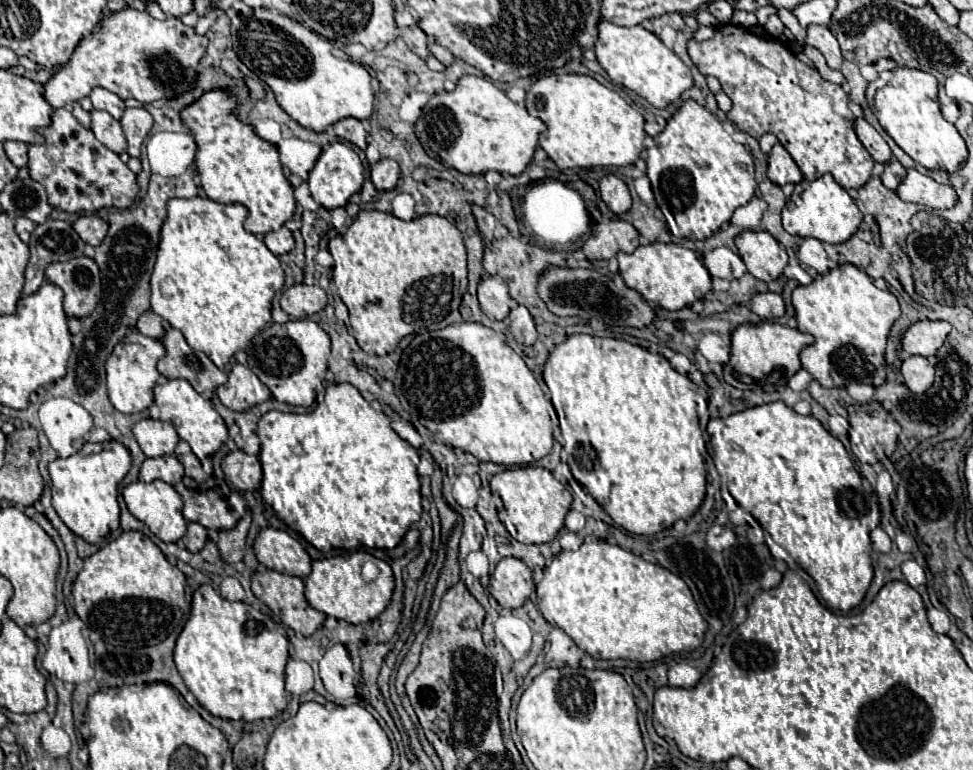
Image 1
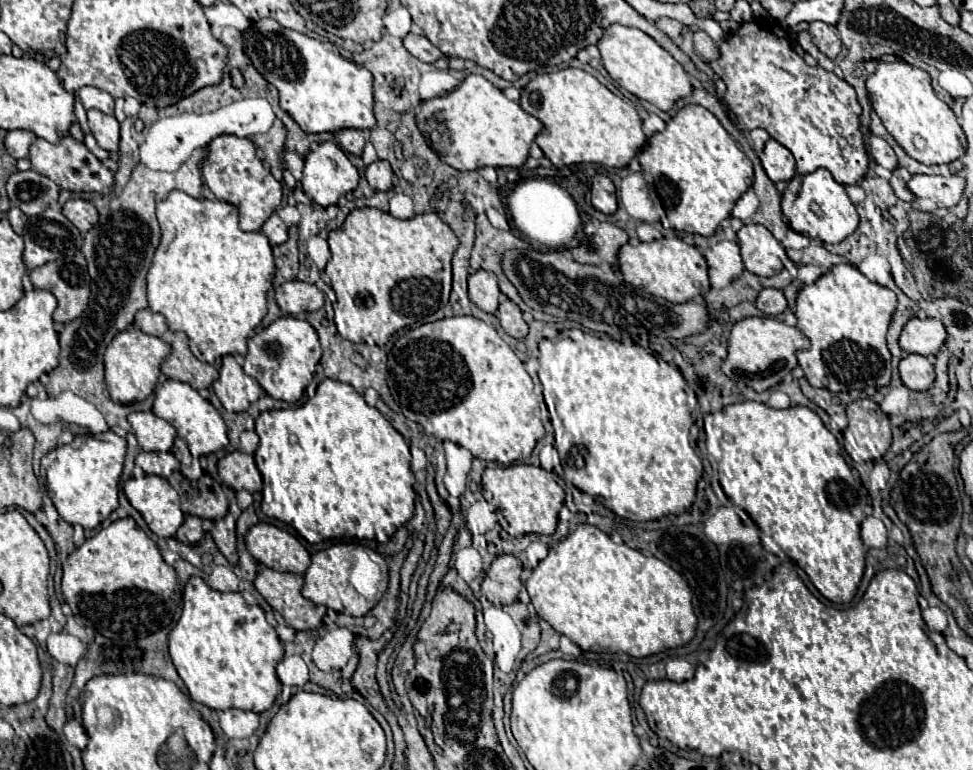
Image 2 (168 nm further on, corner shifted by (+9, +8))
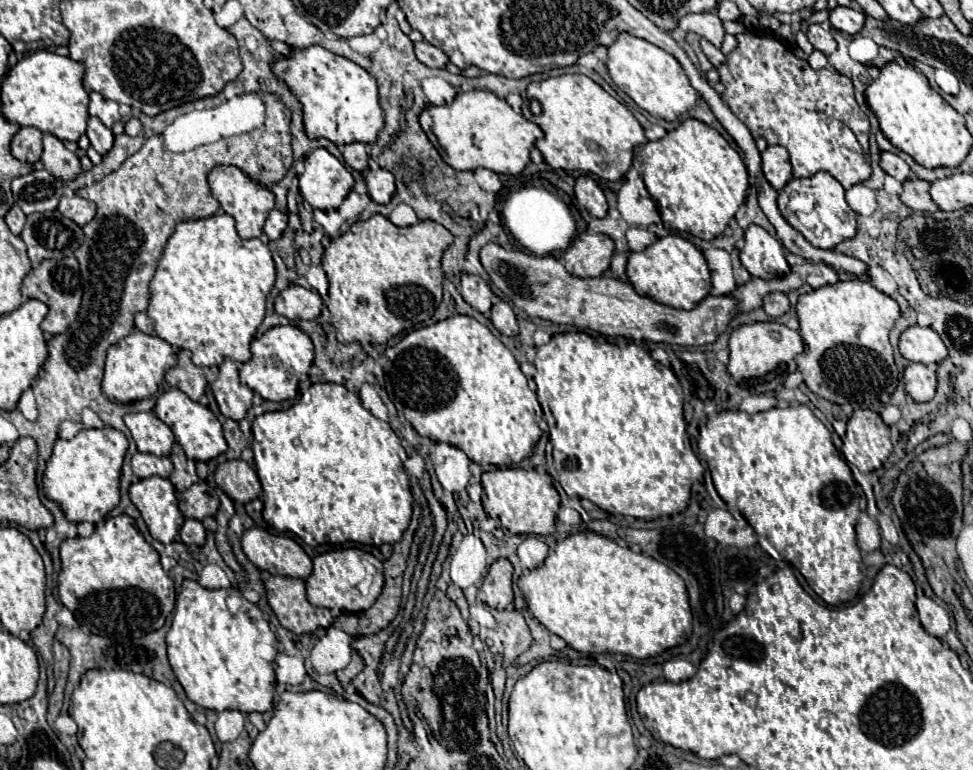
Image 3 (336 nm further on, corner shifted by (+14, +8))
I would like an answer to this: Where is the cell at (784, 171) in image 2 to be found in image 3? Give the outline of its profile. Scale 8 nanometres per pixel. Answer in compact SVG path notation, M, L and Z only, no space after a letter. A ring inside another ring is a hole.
M780 145L768 147L762 153L762 171L774 189L782 189L792 179L792 165L788 161L788 151Z

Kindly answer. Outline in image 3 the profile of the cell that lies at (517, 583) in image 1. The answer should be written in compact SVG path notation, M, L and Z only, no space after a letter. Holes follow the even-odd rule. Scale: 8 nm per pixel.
M508 559L494 561L488 575L484 577L482 587L478 589L478 599L498 611L506 609L514 601L512 573L514 573L514 569Z

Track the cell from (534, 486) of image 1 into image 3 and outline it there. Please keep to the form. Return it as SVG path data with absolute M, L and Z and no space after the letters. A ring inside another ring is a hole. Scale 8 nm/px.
M496 469L482 473L482 504L486 514L498 519L505 535L552 535L556 525L556 511L560 507L560 495L552 485L548 473L534 469Z

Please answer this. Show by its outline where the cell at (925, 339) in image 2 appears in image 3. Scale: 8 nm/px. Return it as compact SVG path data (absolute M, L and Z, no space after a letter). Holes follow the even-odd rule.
M914 325L908 327L900 337L900 353L912 363L934 365L944 361L948 349L934 329Z

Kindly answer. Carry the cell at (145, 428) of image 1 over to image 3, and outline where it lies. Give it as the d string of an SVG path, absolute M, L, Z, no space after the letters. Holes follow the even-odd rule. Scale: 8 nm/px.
M152 411L150 413L128 413L124 417L124 423L130 429L140 453L170 455L174 433Z

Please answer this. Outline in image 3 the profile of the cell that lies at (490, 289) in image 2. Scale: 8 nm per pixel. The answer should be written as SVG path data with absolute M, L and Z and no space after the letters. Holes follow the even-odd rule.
M462 275L462 279L460 279L460 295L464 297L466 303L470 303L476 311L480 311L484 315L492 307L492 303L490 303L492 289L478 275Z

